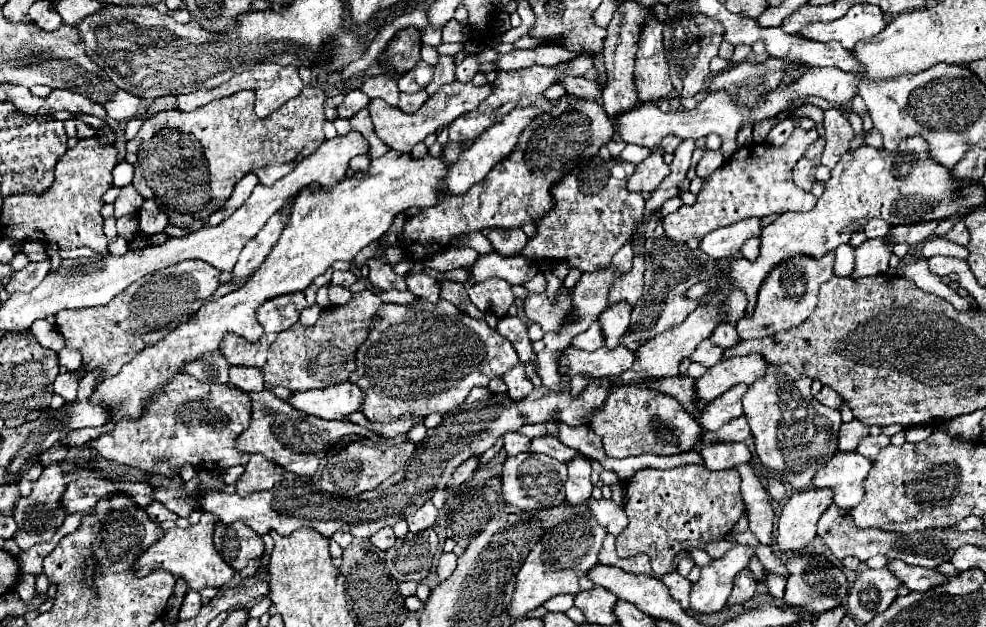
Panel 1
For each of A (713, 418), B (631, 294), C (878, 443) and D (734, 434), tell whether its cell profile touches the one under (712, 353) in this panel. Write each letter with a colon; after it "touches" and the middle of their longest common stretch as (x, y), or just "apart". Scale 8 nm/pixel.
A: apart
B: apart
C: apart
D: apart

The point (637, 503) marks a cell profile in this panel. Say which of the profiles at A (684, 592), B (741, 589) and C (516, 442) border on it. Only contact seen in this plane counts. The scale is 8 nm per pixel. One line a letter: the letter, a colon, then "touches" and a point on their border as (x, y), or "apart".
A: touches (667, 574)
B: apart
C: apart

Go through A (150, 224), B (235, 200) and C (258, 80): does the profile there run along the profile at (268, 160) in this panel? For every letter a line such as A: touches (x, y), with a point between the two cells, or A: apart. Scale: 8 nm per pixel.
A: touches (159, 208)
B: touches (239, 180)
C: touches (254, 102)

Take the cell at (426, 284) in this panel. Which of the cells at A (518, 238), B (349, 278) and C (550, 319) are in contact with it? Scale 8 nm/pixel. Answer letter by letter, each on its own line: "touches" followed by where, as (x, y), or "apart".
A: apart
B: apart
C: apart

